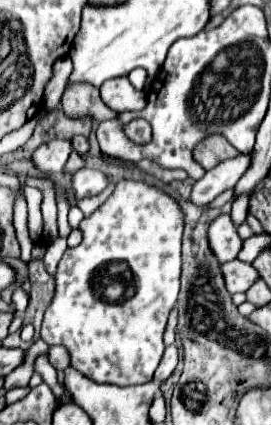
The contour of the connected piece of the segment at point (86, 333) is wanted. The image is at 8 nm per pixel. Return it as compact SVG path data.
M120 181L114 189L114 193L108 197L108 201L94 211L90 217L86 217L80 223L82 229L82 243L78 247L68 247L58 263L56 269L56 291L54 297L44 313L44 321L42 321L42 339L48 345L62 345L68 349L70 353L70 365L80 371L82 375L94 379L96 383L114 383L114 385L138 385L138 383L146 383L152 379L160 357L164 353L164 327L166 327L166 319L168 313L174 309L176 299L178 299L178 289L180 289L180 241L182 241L182 211L178 207L178 203L168 197L166 193L162 193L160 189L148 187L144 183L136 183L136 181Z

